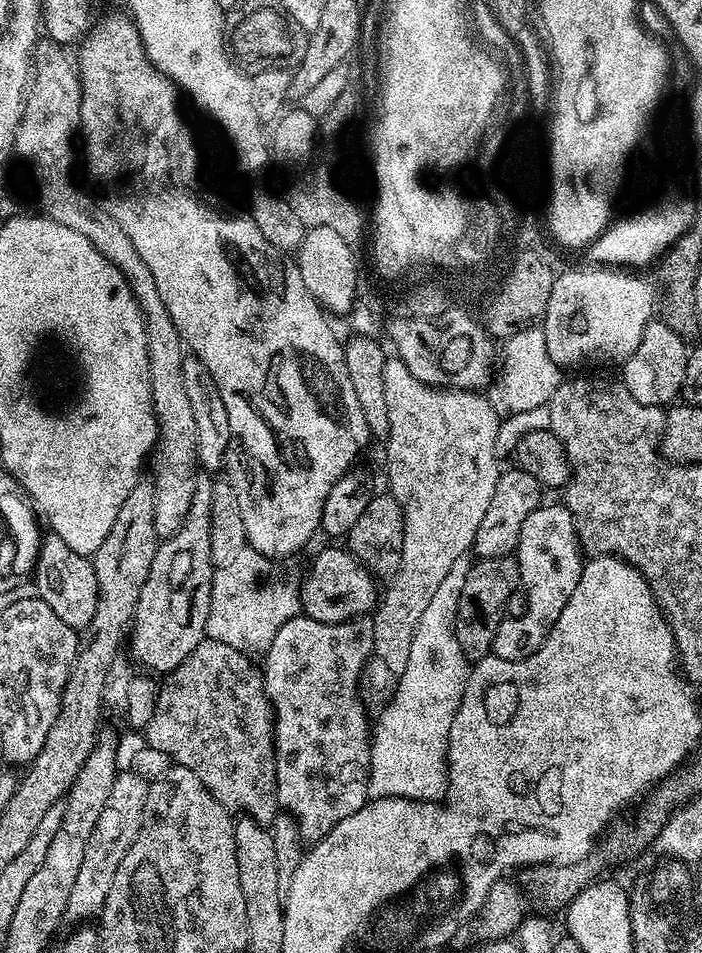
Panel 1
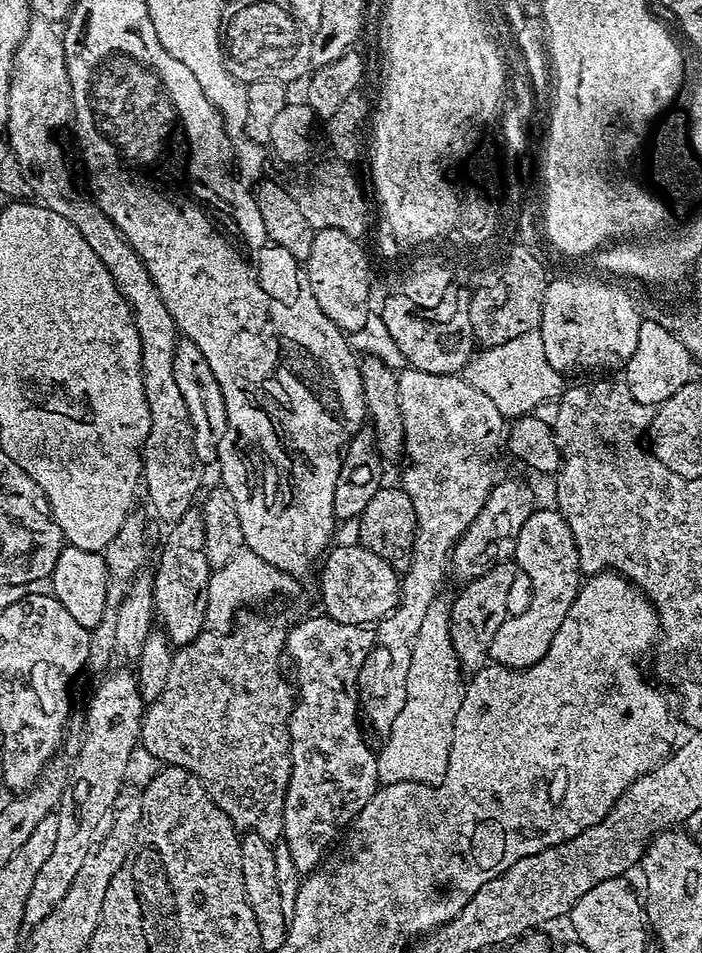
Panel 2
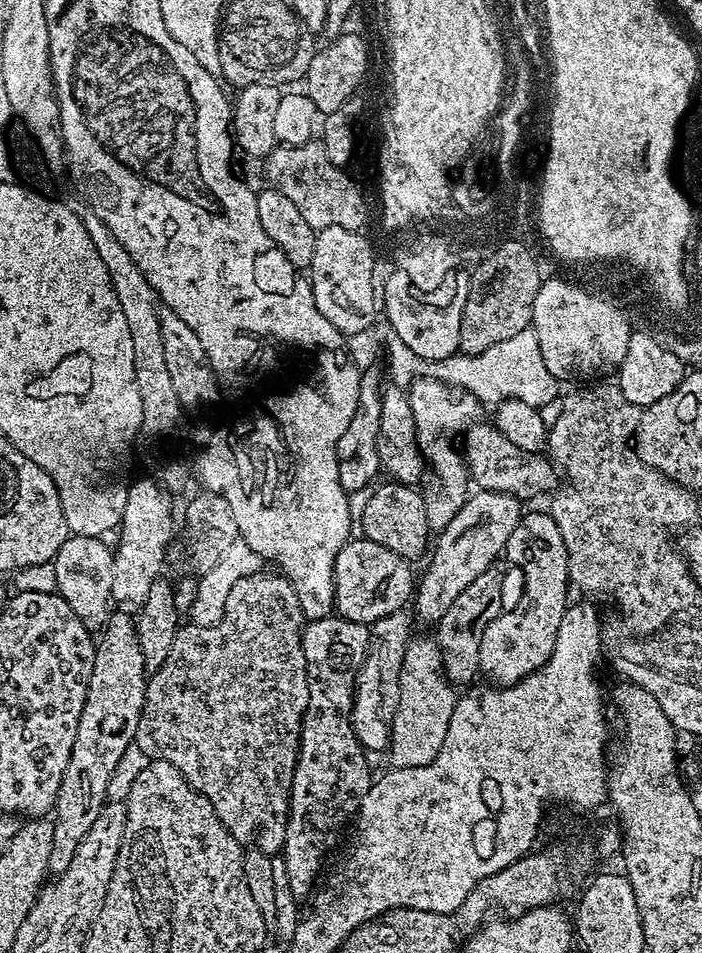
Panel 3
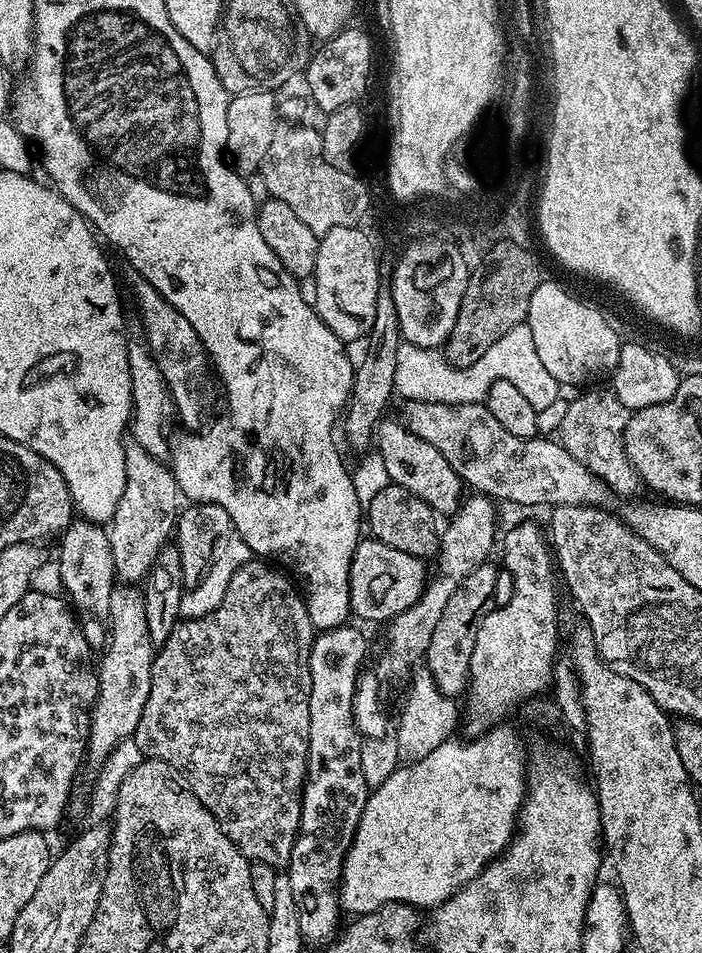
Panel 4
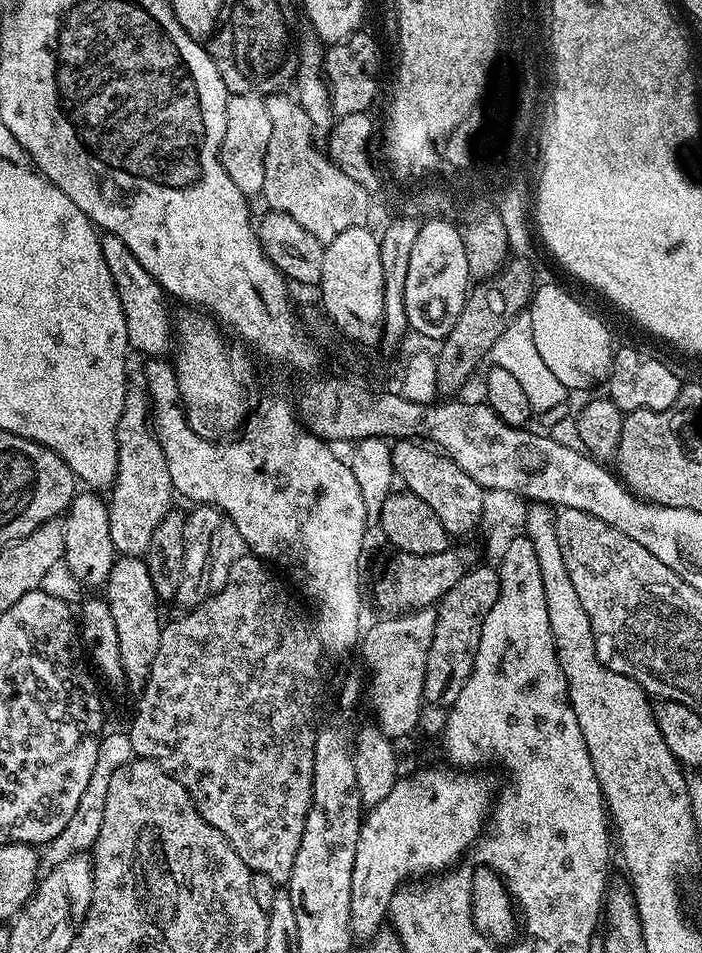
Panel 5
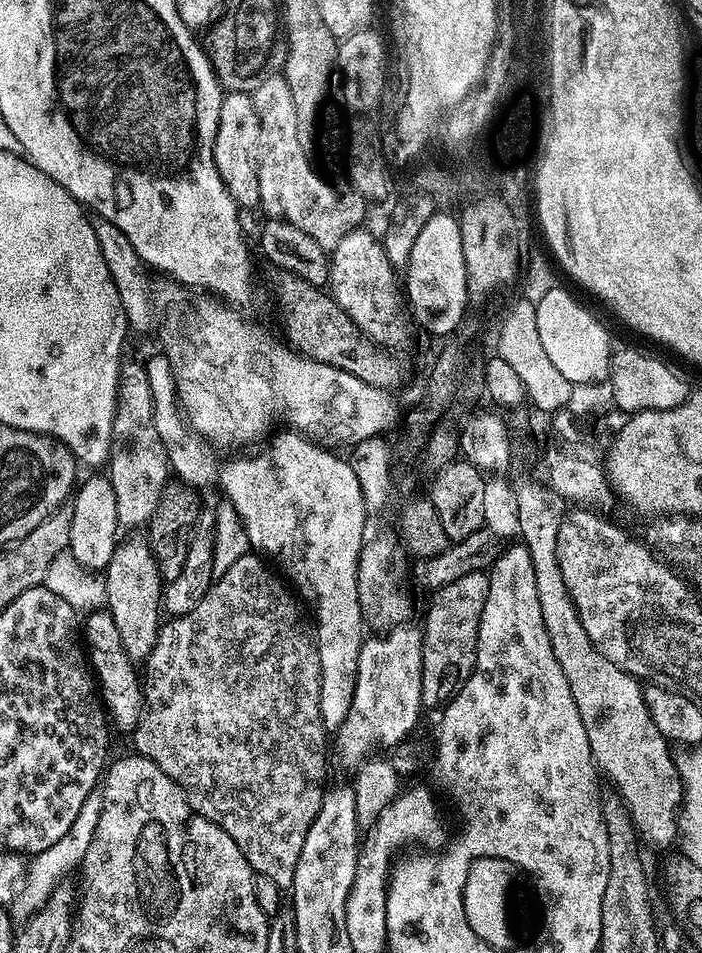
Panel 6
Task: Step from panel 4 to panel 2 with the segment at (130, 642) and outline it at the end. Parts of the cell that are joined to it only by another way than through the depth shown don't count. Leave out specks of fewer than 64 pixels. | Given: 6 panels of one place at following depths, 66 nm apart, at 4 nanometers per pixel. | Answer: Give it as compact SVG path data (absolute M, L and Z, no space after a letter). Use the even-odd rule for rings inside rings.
M131 671L112 672L96 684L88 700L88 713L84 716L84 728L80 738L80 749L72 760L72 769L54 815L58 818L58 835L50 858L46 858L42 870L34 878L30 898L26 898L25 925L35 926L66 898L66 890L74 884L74 877L86 858L86 846L90 846L90 834L94 834L98 821L110 802L118 798L125 787L126 761L130 750L138 746L140 723L144 721L146 702L140 697L140 687Z

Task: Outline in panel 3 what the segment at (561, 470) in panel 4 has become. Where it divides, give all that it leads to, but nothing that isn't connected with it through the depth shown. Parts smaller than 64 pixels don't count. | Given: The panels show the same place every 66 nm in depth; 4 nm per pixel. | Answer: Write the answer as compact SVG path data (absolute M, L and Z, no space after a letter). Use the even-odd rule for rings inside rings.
M473 423L462 436L462 455L468 466L468 475L477 489L505 492L522 502L528 502L543 492L552 494L557 491L558 468L547 455L520 450L491 423L480 423Z

